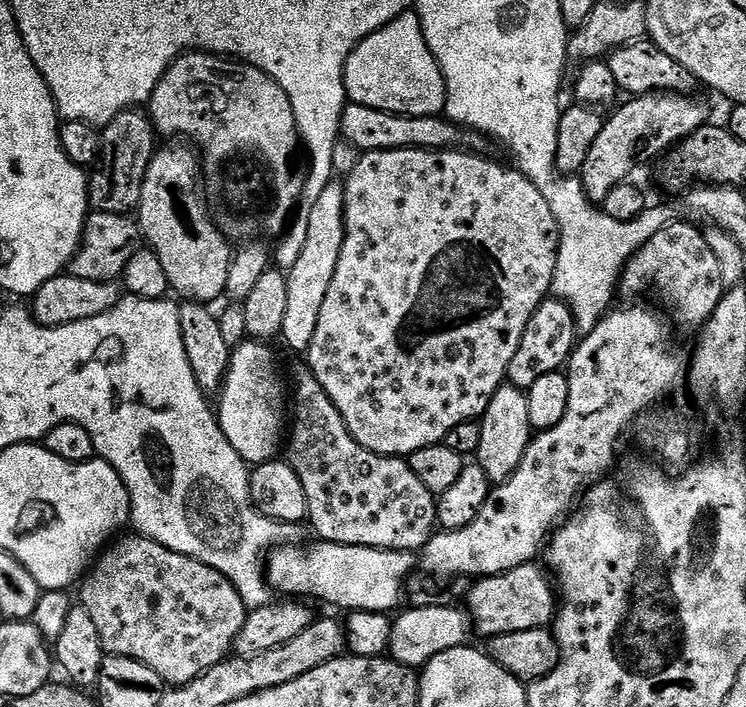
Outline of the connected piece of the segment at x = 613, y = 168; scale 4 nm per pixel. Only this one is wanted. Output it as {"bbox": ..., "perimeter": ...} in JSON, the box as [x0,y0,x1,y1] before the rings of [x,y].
{"bbox":[580,92,710,204],"perimeter":[[[679,92],[644,93],[641,96],[631,97],[612,116],[607,117],[601,134],[598,134],[597,141],[590,146],[589,157],[583,163],[583,170],[580,173],[583,188],[593,203],[602,204],[614,186],[625,183],[635,170],[640,156],[646,152],[650,156],[658,153],[661,155],[709,123],[710,106],[702,97],[696,95]]]}

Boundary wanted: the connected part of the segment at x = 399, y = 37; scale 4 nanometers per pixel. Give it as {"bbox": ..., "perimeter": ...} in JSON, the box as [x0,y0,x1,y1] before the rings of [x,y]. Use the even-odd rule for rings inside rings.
{"bbox":[344,10,448,115],"perimeter":[[[412,10],[403,12],[357,44],[344,67],[344,84],[351,103],[400,115],[441,115],[448,100],[441,67],[426,45],[420,17]]]}

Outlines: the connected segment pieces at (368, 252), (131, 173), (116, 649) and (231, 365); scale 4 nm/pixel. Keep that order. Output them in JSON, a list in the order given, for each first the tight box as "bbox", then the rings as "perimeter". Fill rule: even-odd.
[{"bbox":[306,148,560,458],"perimeter":[[[399,148],[398,150],[382,150],[381,152],[366,152],[359,158],[360,161],[352,168],[352,173],[346,179],[346,199],[344,201],[344,241],[342,242],[342,254],[338,254],[338,270],[334,270],[334,282],[330,282],[330,290],[326,290],[326,302],[322,302],[322,314],[318,314],[318,326],[314,329],[314,338],[310,342],[306,359],[310,367],[311,375],[322,386],[322,390],[334,402],[334,406],[342,414],[342,418],[348,427],[348,433],[358,441],[366,450],[377,452],[380,456],[399,456],[407,458],[412,453],[422,450],[431,444],[439,444],[447,441],[450,430],[467,420],[476,420],[483,417],[484,412],[490,406],[490,398],[505,383],[508,375],[508,367],[518,354],[518,346],[522,342],[522,334],[526,334],[526,326],[530,318],[538,310],[538,306],[552,292],[552,279],[556,273],[556,253],[560,250],[560,227],[556,225],[554,214],[550,210],[550,202],[542,198],[542,190],[534,186],[523,172],[515,167],[503,168],[492,160],[487,160],[487,155],[473,154],[468,150],[437,150],[435,148]]]},{"bbox":[88,110,158,214],"perimeter":[[[144,110],[119,112],[109,124],[103,125],[100,159],[96,161],[94,167],[91,169],[90,179],[88,181],[88,198],[91,207],[95,211],[128,214],[133,210],[139,209],[146,170],[150,166],[153,155],[158,148],[156,140],[158,141],[158,133],[152,126],[152,117]]]},{"bbox":[82,535,250,685],"perimeter":[[[121,535],[83,577],[82,606],[90,610],[90,618],[94,618],[94,626],[98,626],[107,655],[130,656],[150,666],[150,670],[162,677],[165,685],[188,684],[206,670],[229,659],[250,609],[236,587],[218,570],[186,554],[178,554],[148,536],[131,535]]]},{"bbox":[218,338,290,466],"perimeter":[[[251,338],[245,339],[245,344],[236,344],[228,363],[228,371],[224,373],[220,392],[220,408],[218,404],[218,419],[220,428],[226,434],[230,446],[238,450],[245,464],[255,466],[264,464],[267,460],[275,460],[281,455],[282,445],[286,440],[286,420],[284,411],[289,411],[290,400],[284,397],[284,380],[280,377],[280,364],[271,352],[267,343]]]}]

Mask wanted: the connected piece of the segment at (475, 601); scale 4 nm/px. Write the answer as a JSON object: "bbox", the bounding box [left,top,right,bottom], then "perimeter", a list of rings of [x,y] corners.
{"bbox":[466,562,558,638],"perimeter":[[[536,562],[523,564],[514,570],[506,570],[493,576],[481,576],[473,583],[476,585],[468,592],[466,611],[475,631],[477,628],[484,638],[491,638],[518,630],[548,628],[553,623],[558,611],[558,596],[549,573],[538,565]]]}

